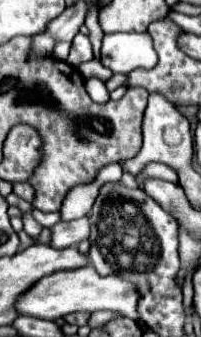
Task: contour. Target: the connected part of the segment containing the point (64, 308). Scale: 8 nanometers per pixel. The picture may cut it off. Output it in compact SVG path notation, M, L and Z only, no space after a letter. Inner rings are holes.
M92 265L72 271L58 271L40 279L18 299L20 315L32 315L38 319L56 321L68 313L94 313L94 311L112 311L122 317L138 321L138 299L140 293L134 283L122 279L120 275L98 275Z

